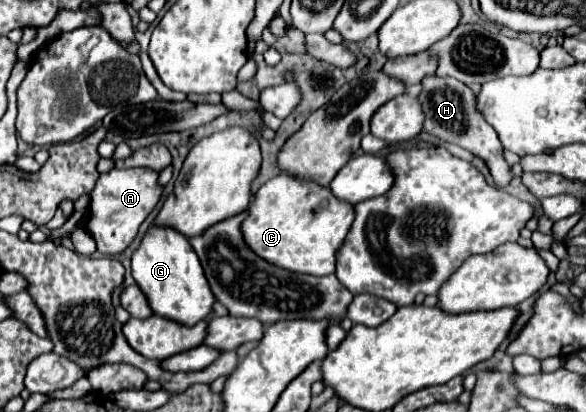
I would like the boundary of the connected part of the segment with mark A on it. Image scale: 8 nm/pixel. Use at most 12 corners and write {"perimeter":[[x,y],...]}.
{"perimeter":[[149,167],[101,173],[85,229],[119,255],[161,199]]}

